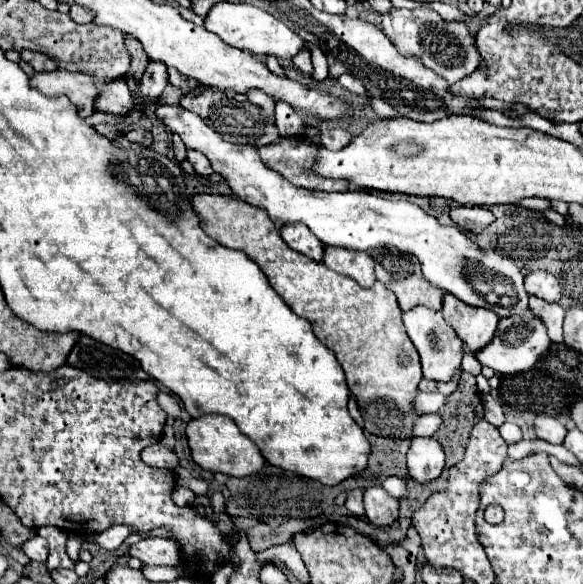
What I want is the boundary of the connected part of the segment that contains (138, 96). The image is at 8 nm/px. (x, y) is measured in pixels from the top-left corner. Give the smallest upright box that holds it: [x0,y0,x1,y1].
[132,61,168,109]

